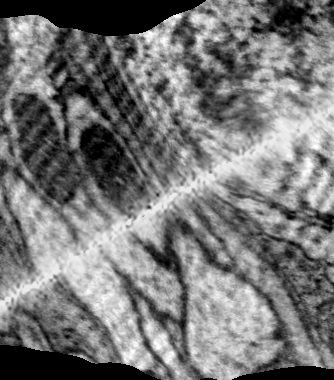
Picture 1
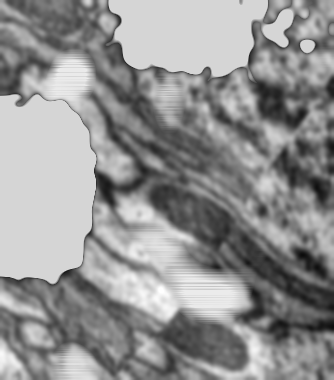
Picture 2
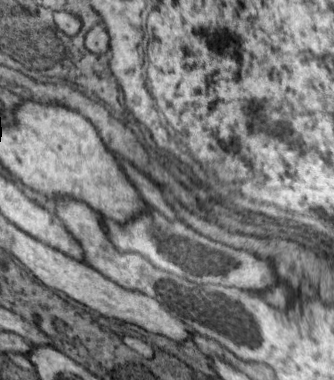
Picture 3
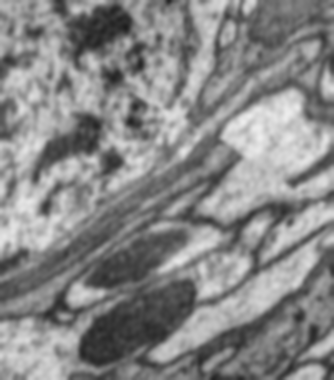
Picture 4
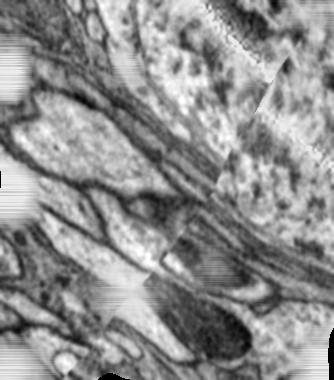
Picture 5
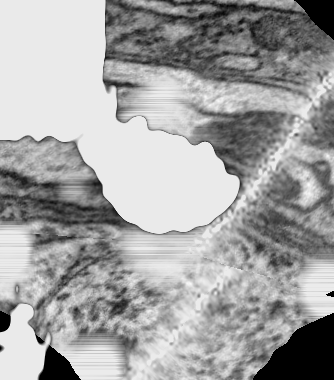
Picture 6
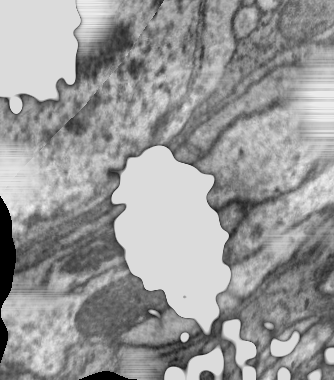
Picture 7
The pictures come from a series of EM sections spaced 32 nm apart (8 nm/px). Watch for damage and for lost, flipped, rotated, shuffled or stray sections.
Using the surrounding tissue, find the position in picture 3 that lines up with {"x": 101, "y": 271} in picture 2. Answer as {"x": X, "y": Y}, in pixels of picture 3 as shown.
{"x": 90, "y": 289}

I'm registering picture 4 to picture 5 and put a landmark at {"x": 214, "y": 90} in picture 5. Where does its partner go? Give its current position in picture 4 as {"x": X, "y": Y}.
{"x": 142, "y": 125}

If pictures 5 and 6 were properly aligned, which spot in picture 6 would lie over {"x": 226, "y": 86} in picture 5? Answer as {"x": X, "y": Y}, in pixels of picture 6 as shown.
{"x": 149, "y": 302}

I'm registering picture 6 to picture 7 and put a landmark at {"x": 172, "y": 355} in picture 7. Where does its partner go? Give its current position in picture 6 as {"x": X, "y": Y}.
{"x": 290, "y": 79}

